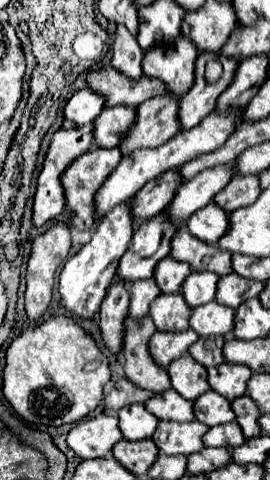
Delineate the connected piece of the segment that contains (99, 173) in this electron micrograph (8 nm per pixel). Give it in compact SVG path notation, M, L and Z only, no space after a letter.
M90 149L86 151L80 159L74 159L70 163L70 167L60 175L60 183L64 187L64 197L66 197L66 209L72 211L70 223L76 229L90 229L94 225L94 193L102 187L102 183L108 179L108 175L116 169L116 165L120 163L122 155L120 149Z

